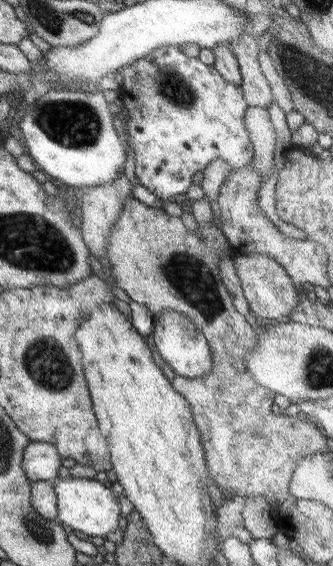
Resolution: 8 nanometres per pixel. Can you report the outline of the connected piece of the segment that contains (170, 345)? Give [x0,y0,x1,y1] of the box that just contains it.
[151,311,212,379]

